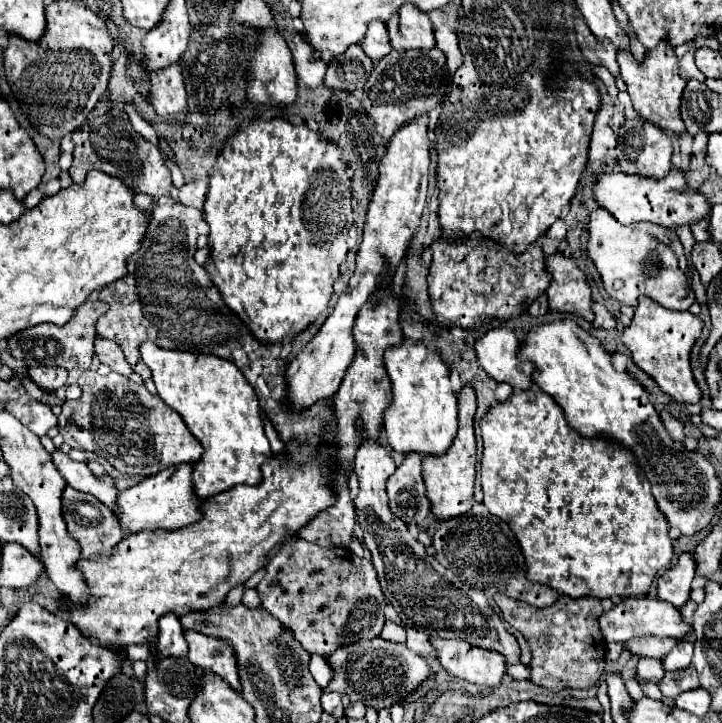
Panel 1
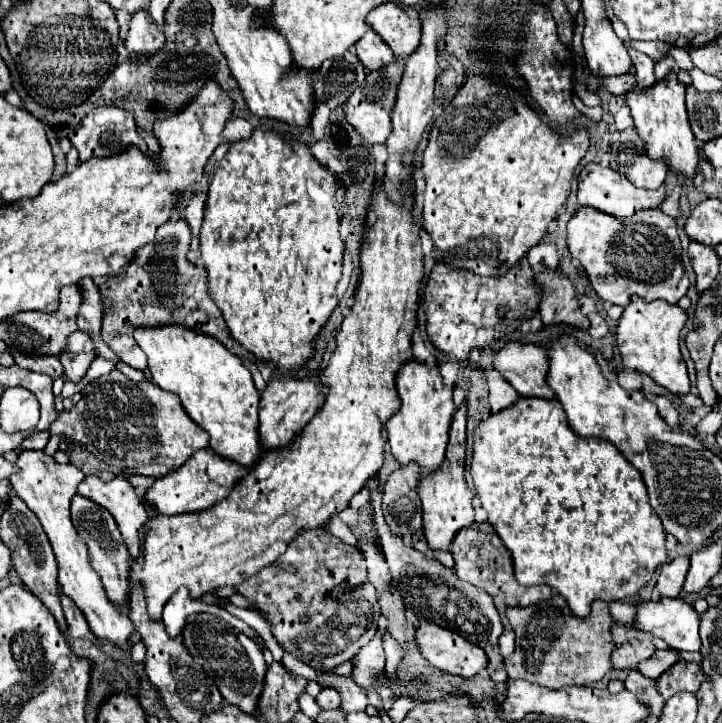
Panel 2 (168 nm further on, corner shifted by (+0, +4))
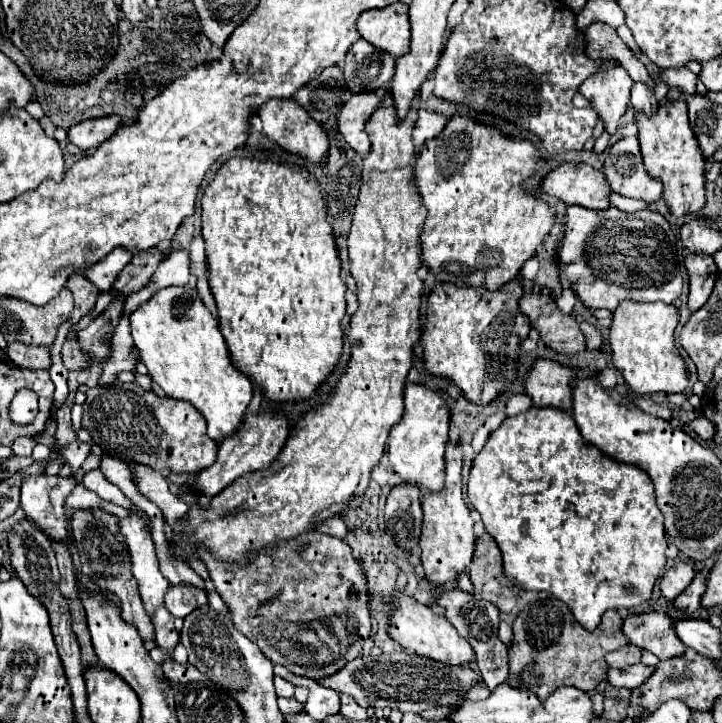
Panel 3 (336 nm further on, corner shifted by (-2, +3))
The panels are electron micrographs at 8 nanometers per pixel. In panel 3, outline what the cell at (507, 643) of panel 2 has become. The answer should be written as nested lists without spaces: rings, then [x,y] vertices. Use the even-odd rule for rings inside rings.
[[[484,533],[484,537],[478,539],[478,543],[476,543],[476,551],[474,551],[472,565],[468,567],[468,575],[470,575],[470,581],[472,581],[474,589],[476,589],[476,593],[478,593],[482,599],[486,599],[486,601],[490,601],[490,603],[494,603],[494,605],[498,607],[498,611],[500,611],[500,639],[502,639],[506,645],[510,645],[514,619],[518,617],[518,613],[520,613],[528,603],[538,601],[542,593],[524,591],[524,589],[512,585],[512,583],[504,577],[504,573],[502,573],[500,549],[496,547],[494,539],[492,539],[488,533]]]

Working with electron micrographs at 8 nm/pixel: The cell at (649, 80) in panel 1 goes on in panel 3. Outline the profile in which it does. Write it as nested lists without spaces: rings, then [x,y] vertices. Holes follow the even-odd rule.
[[[666,99],[660,101],[660,109],[654,117],[636,115],[638,123],[638,139],[642,149],[644,167],[650,177],[662,181],[664,185],[664,201],[674,217],[696,215],[706,205],[706,175],[704,175],[704,155],[698,149],[698,141],[688,125],[688,111],[682,99],[670,103]]]

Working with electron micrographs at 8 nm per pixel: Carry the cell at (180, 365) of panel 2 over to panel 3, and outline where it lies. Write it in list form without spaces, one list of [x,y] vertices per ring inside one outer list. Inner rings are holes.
[[[192,285],[166,287],[130,313],[134,345],[140,351],[148,375],[168,397],[192,403],[208,423],[208,435],[216,441],[238,431],[252,399],[252,381],[234,369],[228,347],[218,329],[218,319],[206,309]]]

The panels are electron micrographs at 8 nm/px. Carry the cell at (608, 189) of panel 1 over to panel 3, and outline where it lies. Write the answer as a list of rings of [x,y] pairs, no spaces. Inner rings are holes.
[[[560,163],[540,183],[540,193],[558,197],[566,205],[580,205],[594,211],[604,211],[608,203],[610,185],[602,171],[586,163]]]

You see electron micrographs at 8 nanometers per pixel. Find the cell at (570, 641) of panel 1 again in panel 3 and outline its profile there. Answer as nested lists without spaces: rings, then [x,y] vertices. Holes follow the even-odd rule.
[[[562,601],[558,607],[550,605],[552,603],[526,609],[516,617],[512,625],[514,639],[510,645],[510,677],[506,681],[512,687],[534,691],[534,695],[540,699],[546,699],[558,687],[566,685],[590,693],[606,677],[608,665],[604,655],[630,643],[622,633],[622,617],[618,611],[606,611],[602,623],[596,627],[596,631],[590,633],[580,627],[580,623]]]

